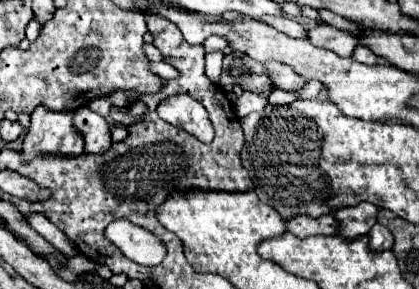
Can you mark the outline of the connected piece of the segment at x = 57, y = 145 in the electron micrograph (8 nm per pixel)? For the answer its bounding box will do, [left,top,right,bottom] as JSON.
[22,107,84,163]

